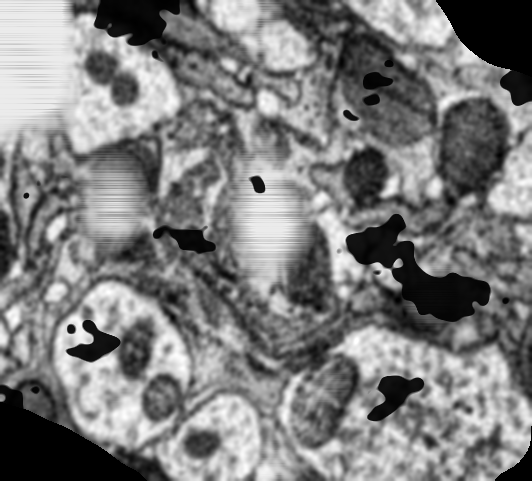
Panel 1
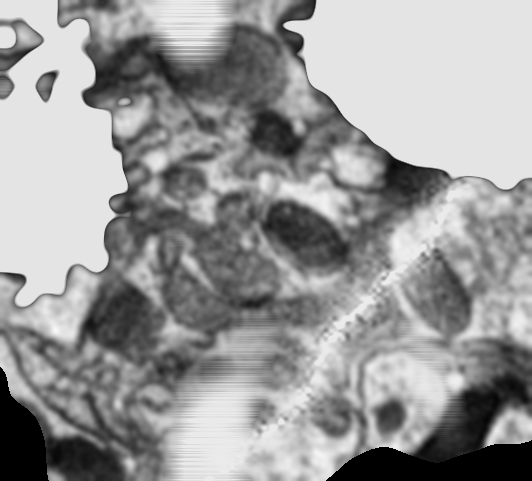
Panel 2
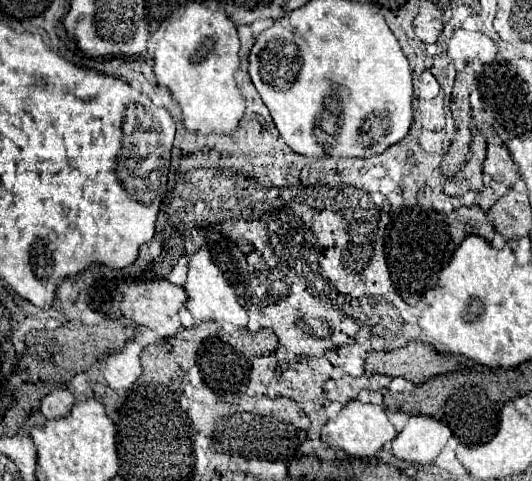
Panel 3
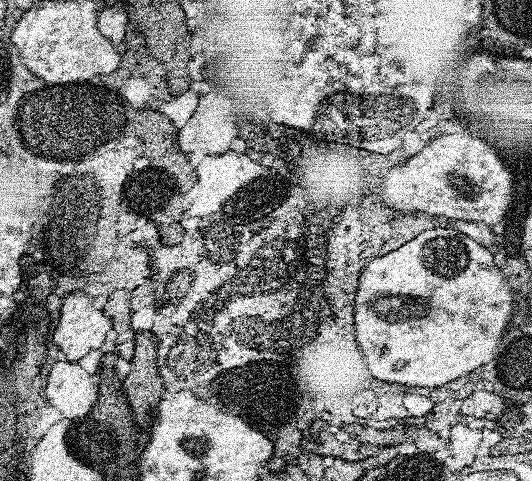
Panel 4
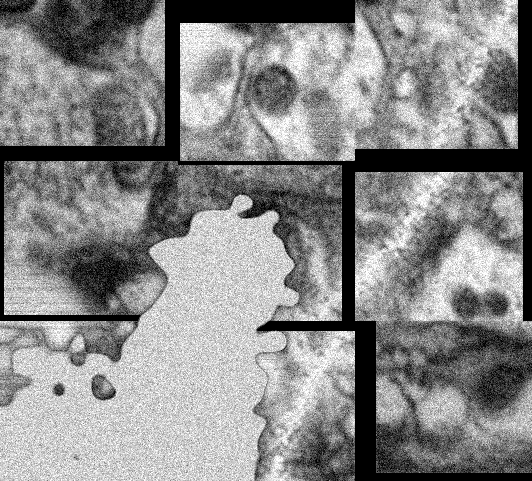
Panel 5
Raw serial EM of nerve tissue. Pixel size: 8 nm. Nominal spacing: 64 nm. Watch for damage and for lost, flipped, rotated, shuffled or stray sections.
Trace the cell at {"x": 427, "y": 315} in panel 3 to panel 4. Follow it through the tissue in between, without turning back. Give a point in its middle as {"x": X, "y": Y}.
{"x": 201, "y": 460}

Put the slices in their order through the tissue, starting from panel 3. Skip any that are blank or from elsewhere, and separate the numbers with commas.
3, 4, 5, 1, 2

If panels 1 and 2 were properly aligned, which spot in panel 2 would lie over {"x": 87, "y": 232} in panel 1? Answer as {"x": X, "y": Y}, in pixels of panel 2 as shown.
{"x": 140, "y": 382}

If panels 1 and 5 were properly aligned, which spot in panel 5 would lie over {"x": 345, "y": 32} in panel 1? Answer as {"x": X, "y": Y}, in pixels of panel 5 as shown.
{"x": 329, "y": 460}

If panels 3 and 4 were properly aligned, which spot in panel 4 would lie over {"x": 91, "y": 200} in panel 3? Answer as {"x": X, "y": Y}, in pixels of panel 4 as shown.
{"x": 310, "y": 66}

